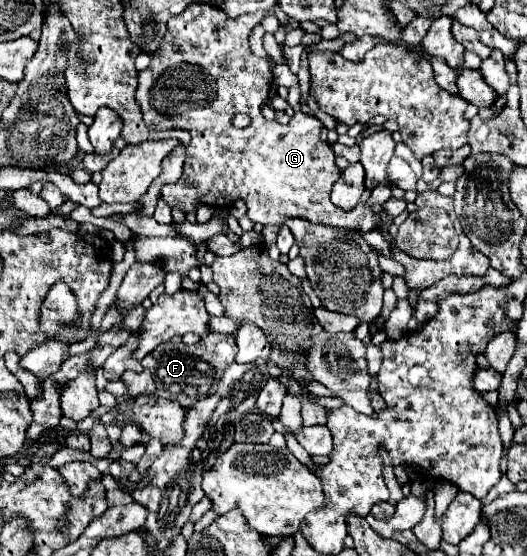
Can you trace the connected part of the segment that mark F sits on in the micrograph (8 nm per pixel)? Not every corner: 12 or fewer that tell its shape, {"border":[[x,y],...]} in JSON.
{"border":[[231,334],[167,342],[141,364],[157,396],[195,406],[235,362]]}

